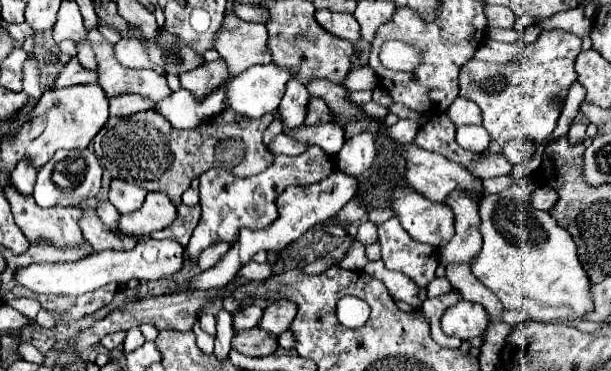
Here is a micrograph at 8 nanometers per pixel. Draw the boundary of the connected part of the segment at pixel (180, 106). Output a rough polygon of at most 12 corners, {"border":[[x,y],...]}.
{"border":[[224,86],[204,100],[178,90],[156,104],[172,128],[218,116]]}

